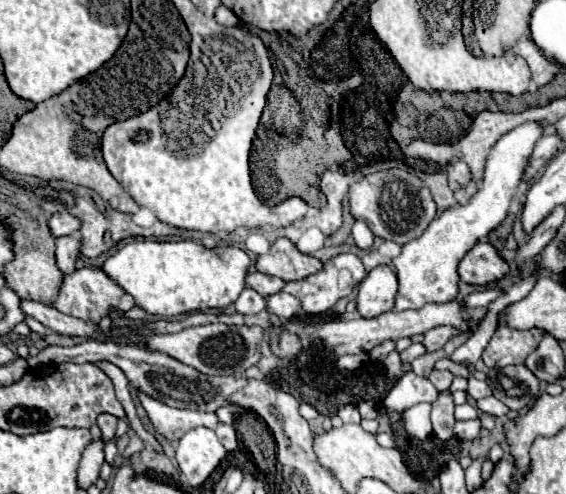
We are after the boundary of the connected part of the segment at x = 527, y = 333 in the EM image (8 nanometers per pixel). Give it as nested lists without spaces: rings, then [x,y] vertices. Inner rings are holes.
[[[504,308],[498,314],[496,332],[482,352],[482,360],[488,368],[504,368],[510,364],[524,364],[528,354],[532,354],[532,350],[536,350],[536,346],[540,344],[540,338],[546,334],[540,328],[512,330],[506,324],[506,312],[508,312],[508,308]]]

